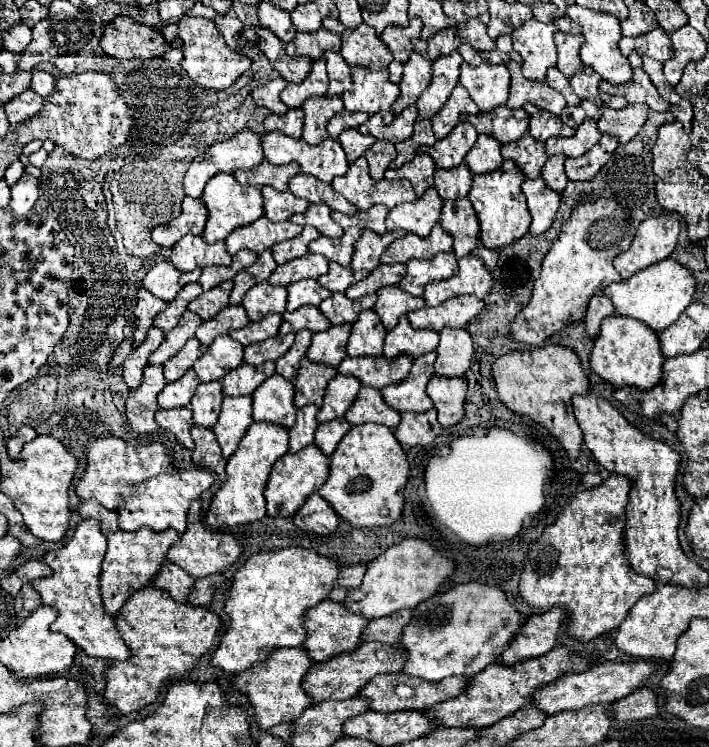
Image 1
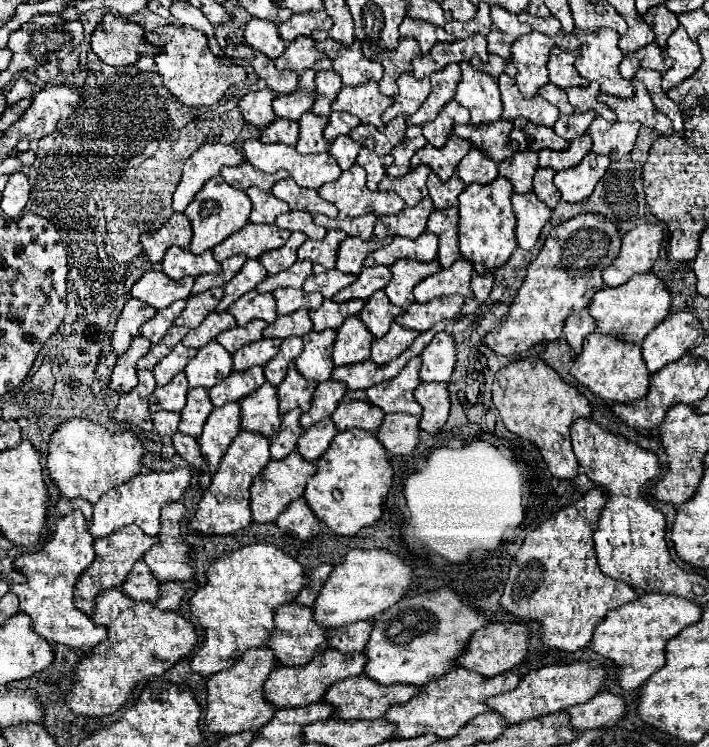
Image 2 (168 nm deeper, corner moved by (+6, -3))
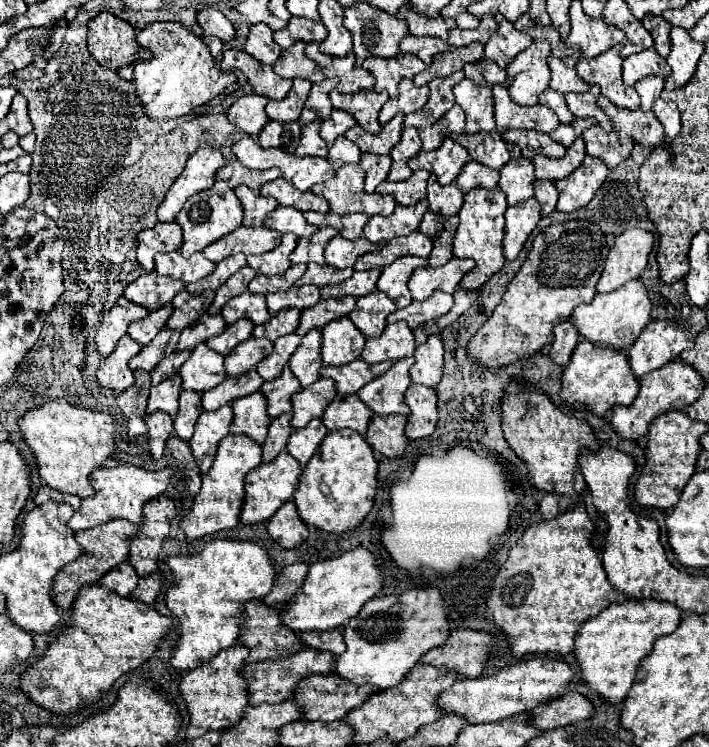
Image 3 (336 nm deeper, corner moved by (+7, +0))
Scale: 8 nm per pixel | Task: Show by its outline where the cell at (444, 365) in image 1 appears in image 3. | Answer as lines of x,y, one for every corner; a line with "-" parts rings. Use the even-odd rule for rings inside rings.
431,335
423,345
415,347
415,365
409,375
413,383
437,387
443,375
443,341
439,335

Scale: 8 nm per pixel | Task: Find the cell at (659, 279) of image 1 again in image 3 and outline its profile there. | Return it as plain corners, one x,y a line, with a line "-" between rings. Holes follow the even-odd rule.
631,279
623,287
611,293
597,293
591,303
575,307
571,321
579,329
579,335
593,341
595,345
629,351
643,327
651,321
651,299
641,279

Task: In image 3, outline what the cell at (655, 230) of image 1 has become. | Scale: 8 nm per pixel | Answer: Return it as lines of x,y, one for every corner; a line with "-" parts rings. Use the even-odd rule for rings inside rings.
643,229
623,231
611,245
603,275
597,283
597,291
599,293
613,291
623,283
639,277
641,271
647,267
647,257
653,249
653,241
655,237
649,231

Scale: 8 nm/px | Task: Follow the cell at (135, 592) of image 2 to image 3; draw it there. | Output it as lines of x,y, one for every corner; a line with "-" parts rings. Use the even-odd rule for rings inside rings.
129,561
113,567
113,571
109,571
109,575
105,575
105,579
101,579
101,585
115,591
121,597
129,597
133,593
133,589
139,583
139,575
133,569
133,565

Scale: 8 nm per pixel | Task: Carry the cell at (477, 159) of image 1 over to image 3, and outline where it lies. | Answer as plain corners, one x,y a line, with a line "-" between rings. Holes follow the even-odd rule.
469,161
455,179
455,183
459,185
459,189
463,193
467,193
473,187
493,189
493,187
497,187
497,181
499,181
499,171
491,169
491,167
485,167
477,161

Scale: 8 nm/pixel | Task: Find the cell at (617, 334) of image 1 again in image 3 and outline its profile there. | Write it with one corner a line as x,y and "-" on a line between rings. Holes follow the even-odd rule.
589,339
579,341
569,365
563,371
561,401
565,405
587,405
593,413
603,415
613,405
629,405
639,393
639,381
631,371
625,351
613,351
609,347
595,347

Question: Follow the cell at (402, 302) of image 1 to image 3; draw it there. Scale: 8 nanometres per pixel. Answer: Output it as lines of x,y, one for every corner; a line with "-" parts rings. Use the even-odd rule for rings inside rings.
373,291
357,299
357,307
349,313
349,319
365,337
377,337
387,325
387,315
393,313
397,305
381,291

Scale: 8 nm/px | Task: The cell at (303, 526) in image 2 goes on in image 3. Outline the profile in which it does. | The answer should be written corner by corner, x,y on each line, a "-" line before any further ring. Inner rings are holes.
287,501
267,523
267,531
269,535
279,541
283,547
293,549
299,547
307,537
309,537
309,529
307,525
301,521
295,503

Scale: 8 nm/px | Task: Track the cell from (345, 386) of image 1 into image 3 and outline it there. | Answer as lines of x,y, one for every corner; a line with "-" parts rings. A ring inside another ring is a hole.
317,379
309,387
305,387
301,393
293,395
293,419
291,425
295,429
305,427
311,419
321,417
327,405
335,399
337,389
333,379

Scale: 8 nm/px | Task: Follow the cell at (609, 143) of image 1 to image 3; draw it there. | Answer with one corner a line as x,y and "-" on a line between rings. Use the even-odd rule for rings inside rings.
587,155
585,163
581,163
581,167
573,171
573,175
567,175
565,179
559,179
555,183
559,191
557,209
569,213
585,207
593,199
595,191
603,185
607,175
609,175
607,165
601,159

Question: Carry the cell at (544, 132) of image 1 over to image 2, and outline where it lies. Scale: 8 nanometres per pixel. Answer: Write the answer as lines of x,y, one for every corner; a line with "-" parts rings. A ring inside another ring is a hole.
526,118
514,120
510,138
520,146
518,150
538,152
542,148
550,148
550,150
566,150
568,148
568,142
562,140
558,134
554,134
552,128
534,126
532,122
526,122

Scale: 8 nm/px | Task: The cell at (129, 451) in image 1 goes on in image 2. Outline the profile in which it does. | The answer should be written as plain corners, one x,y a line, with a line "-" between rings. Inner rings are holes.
88,418
60,422
48,442
48,474
66,498
84,498
96,504
104,492
134,478
142,468
142,442
114,418
114,424
96,424

